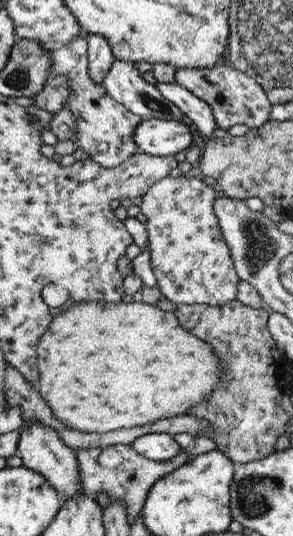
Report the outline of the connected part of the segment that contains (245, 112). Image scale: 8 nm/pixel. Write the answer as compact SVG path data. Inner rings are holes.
M225 59L218 60L218 63L210 66L210 68L176 68L174 74L176 85L188 90L193 96L209 104L218 129L228 130L236 124L244 124L249 128L256 128L263 126L269 120L271 105L263 94L264 90L253 79L232 68L226 63Z

